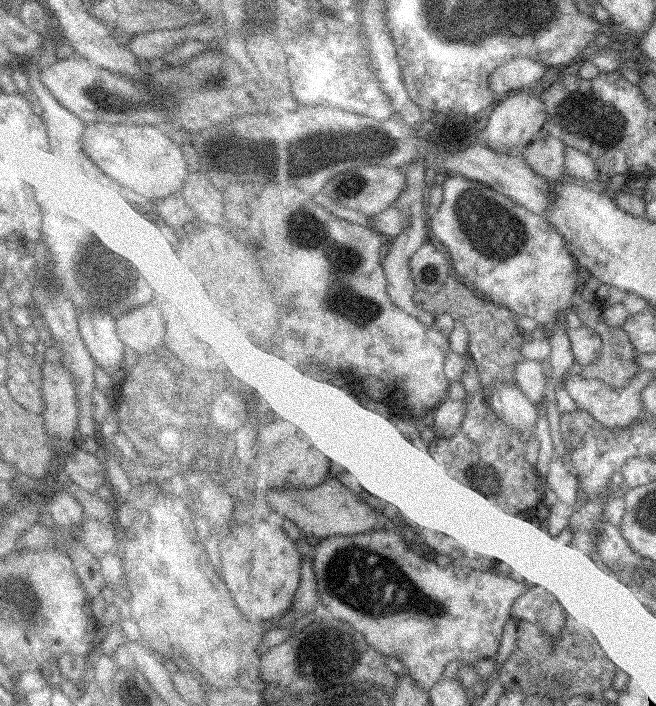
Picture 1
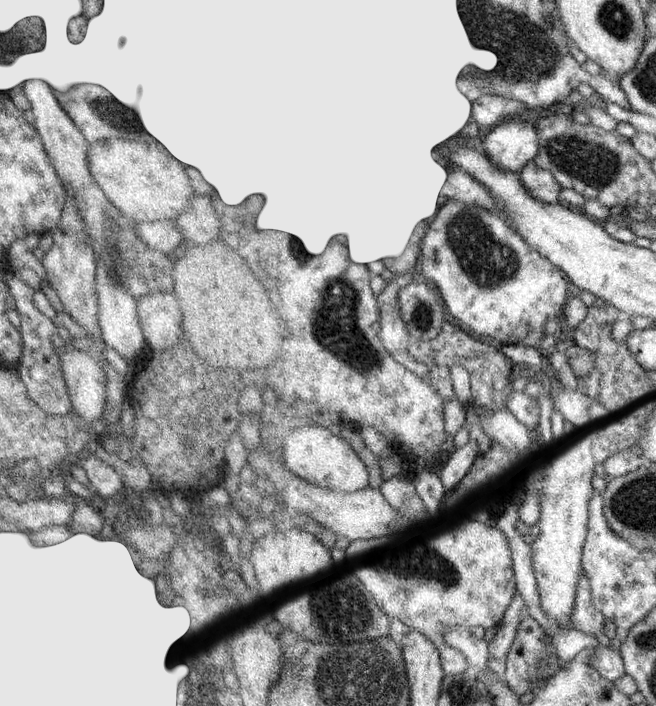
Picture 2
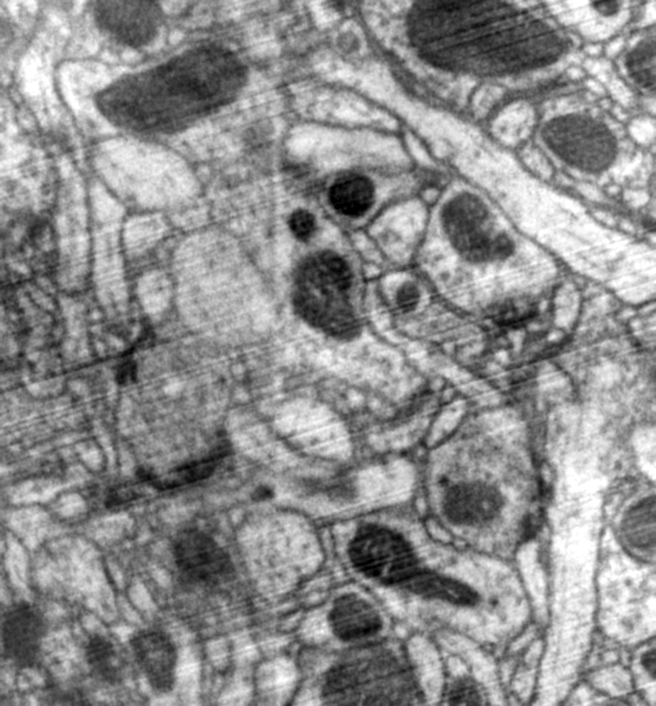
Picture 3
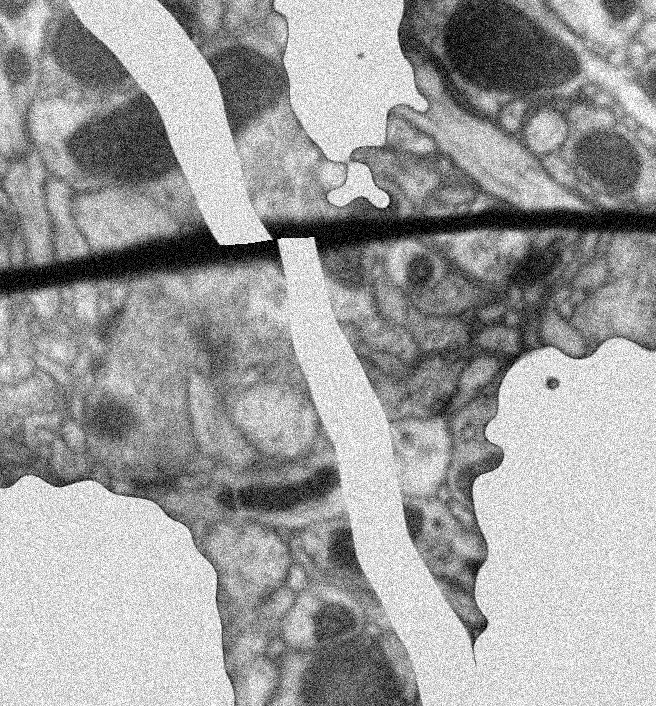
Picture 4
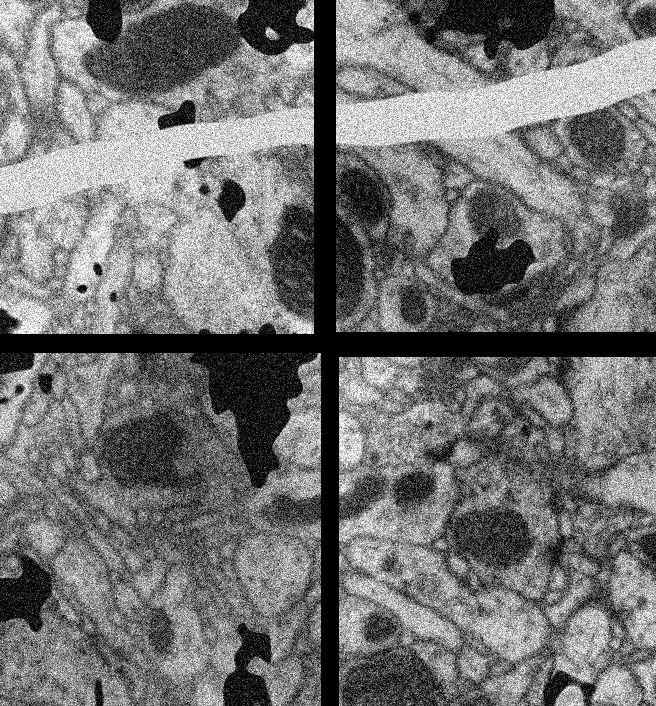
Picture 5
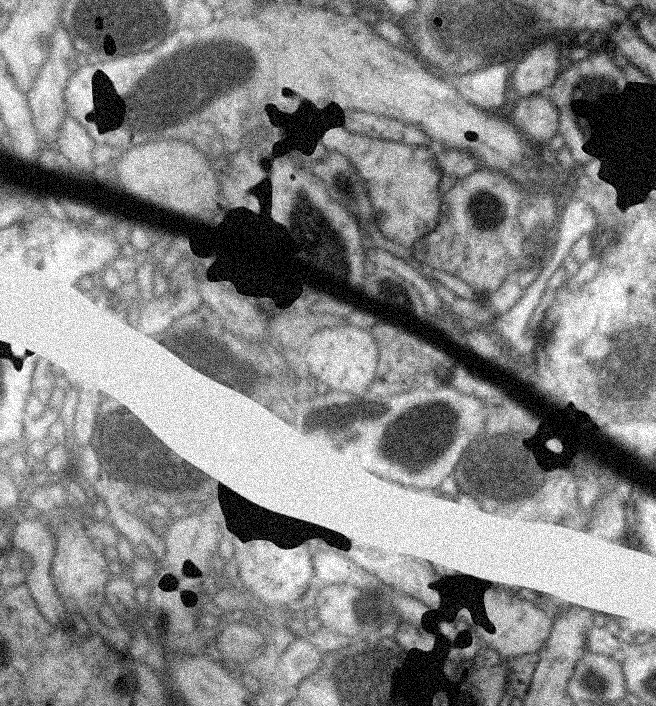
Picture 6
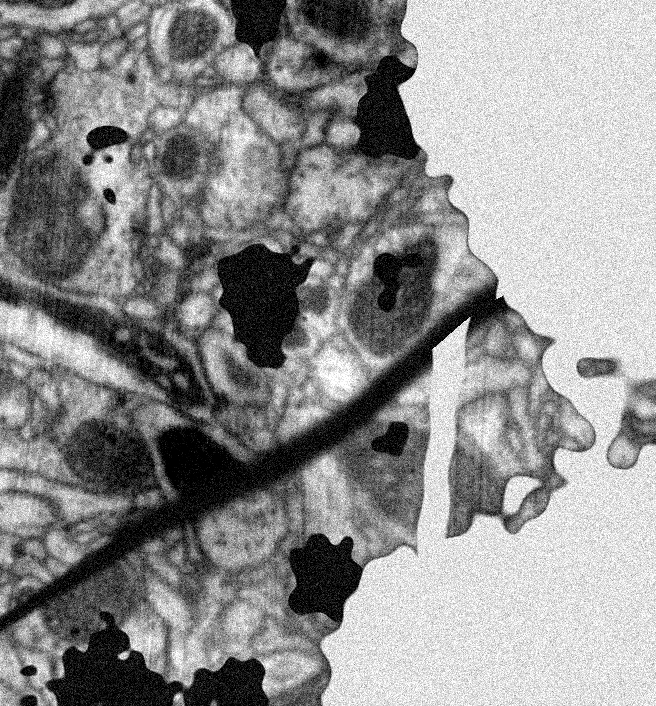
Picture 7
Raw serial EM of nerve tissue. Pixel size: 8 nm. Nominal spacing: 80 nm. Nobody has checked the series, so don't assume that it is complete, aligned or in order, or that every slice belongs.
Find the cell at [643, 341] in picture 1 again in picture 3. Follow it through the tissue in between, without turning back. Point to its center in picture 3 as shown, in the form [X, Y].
[654, 332]

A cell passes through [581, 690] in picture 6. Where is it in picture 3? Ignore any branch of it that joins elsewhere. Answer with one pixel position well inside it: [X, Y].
[615, 680]

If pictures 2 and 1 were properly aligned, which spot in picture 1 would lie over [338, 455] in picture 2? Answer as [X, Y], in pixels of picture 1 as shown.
[306, 444]

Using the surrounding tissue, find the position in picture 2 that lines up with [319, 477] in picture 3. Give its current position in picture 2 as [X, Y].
[335, 507]

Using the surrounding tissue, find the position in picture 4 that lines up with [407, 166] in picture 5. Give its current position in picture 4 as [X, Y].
[423, 179]

